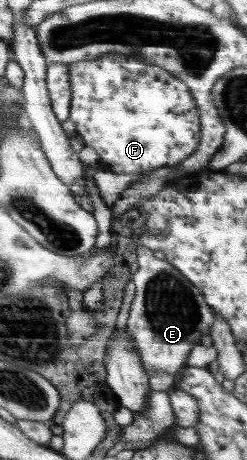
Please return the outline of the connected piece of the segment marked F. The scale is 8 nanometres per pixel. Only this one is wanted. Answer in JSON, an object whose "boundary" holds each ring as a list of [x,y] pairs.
{"boundary":[[[108,54],[105,58],[72,64],[74,101],[70,119],[86,146],[101,154],[104,167],[115,173],[132,175],[174,167],[185,161],[201,141],[200,113],[185,83],[167,71],[139,59]]]}

